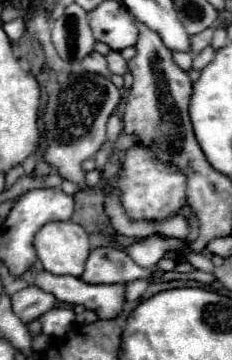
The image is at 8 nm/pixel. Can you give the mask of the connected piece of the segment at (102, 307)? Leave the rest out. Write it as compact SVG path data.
M31 270L35 274L35 286L51 292L59 302L67 304L81 304L87 310L93 310L99 318L115 318L125 304L125 284L85 284L75 276L55 276L45 270Z

